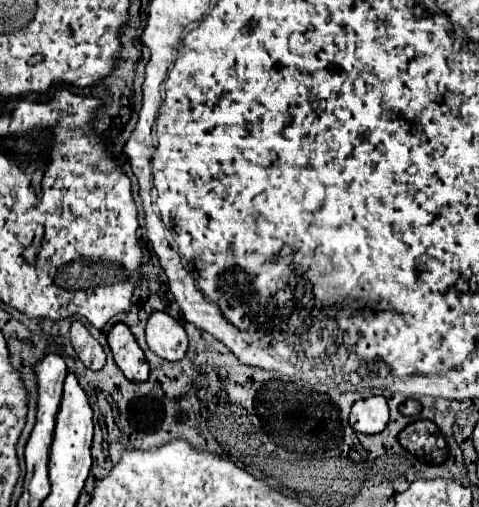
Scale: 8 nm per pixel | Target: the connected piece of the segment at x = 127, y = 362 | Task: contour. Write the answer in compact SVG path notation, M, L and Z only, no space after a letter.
M125 323L113 325L113 329L107 335L109 347L113 351L113 359L117 367L125 373L131 381L145 381L149 377L149 365L147 359L137 345L131 329Z

